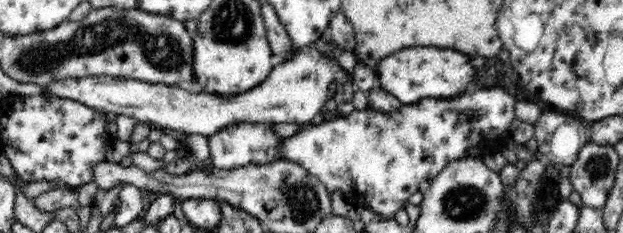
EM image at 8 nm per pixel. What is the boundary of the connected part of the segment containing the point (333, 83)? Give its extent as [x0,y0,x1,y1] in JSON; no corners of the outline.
[45,47,352,137]

